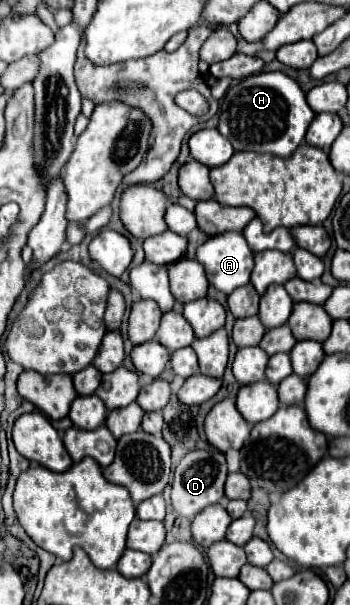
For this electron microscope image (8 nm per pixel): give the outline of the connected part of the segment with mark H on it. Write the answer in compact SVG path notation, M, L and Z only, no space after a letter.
M259 72L239 80L221 100L219 132L233 144L235 150L271 152L275 156L289 156L305 138L315 112L305 100L299 84L283 72Z

